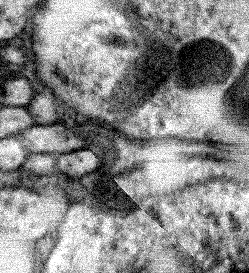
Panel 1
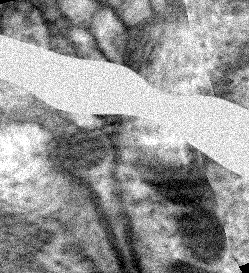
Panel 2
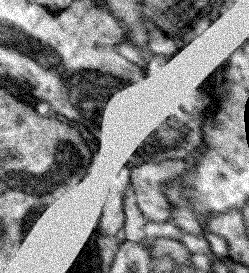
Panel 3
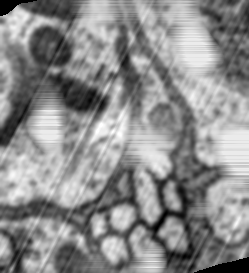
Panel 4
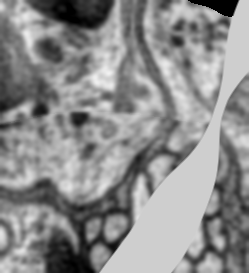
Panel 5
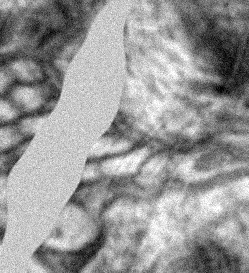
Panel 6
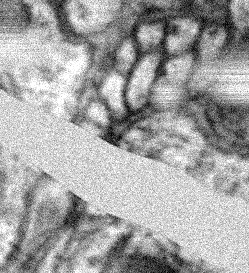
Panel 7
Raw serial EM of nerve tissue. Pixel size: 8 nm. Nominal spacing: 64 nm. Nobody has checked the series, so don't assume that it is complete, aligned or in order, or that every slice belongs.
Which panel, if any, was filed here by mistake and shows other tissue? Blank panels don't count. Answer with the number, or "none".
3

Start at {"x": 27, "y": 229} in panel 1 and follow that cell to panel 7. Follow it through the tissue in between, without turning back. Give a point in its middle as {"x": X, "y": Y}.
{"x": 95, "y": 2}

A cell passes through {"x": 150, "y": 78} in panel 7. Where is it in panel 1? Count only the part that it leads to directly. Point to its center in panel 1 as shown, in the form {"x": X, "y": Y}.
{"x": 56, "y": 139}

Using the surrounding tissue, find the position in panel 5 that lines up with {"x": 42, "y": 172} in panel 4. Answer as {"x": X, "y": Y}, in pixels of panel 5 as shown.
{"x": 56, "y": 172}

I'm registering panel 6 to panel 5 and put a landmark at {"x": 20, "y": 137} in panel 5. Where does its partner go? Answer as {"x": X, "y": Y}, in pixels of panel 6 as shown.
{"x": 143, "y": 14}

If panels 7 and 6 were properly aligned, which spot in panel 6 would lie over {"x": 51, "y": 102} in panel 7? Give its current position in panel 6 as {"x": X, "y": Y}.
{"x": 164, "y": 210}

